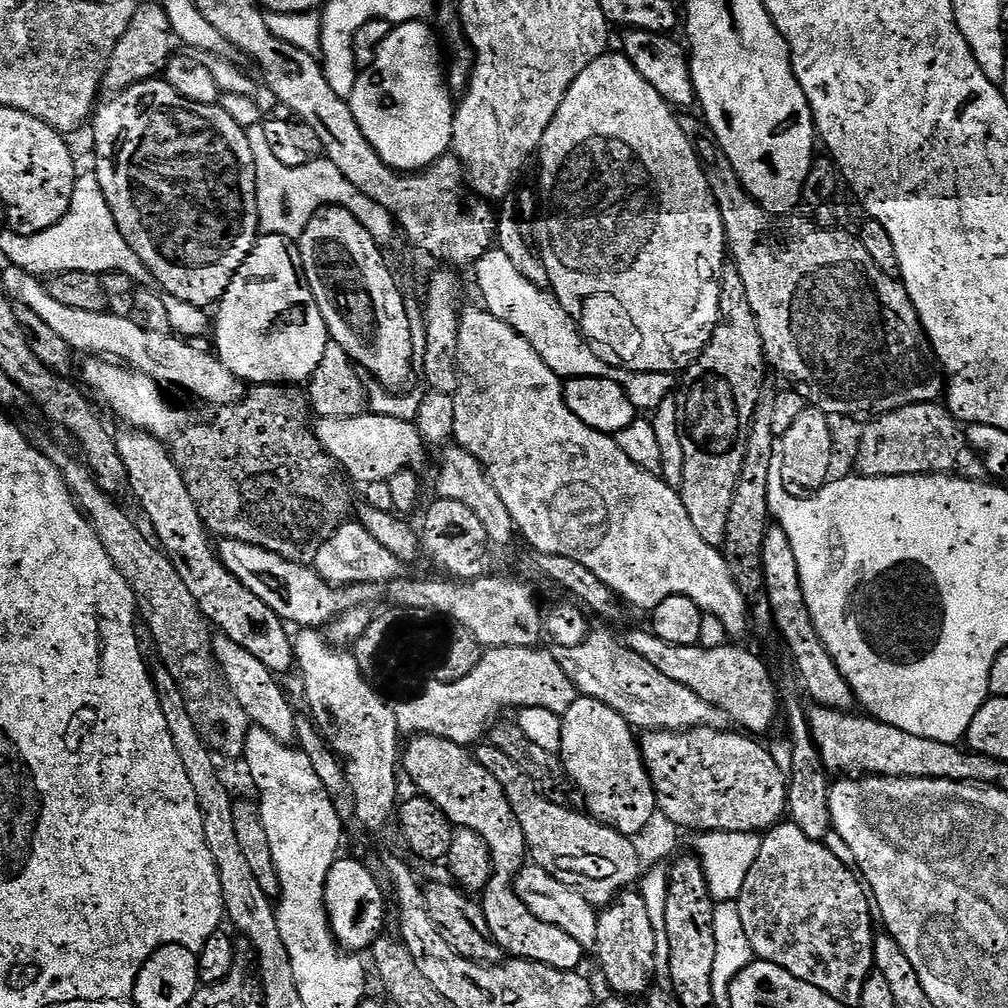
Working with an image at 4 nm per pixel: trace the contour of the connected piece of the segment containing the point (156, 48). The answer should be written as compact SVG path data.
M158 2L141 3L137 7L134 18L130 18L130 26L126 26L126 34L118 38L110 54L110 62L104 72L103 87L107 91L109 88L109 93L115 94L126 88L133 88L143 80L157 79L174 55L172 44L174 45L172 27L164 7Z

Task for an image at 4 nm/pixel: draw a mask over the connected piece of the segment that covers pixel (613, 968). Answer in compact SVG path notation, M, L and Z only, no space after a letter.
M625 890L616 897L615 901L597 915L598 938L594 955L600 959L600 968L604 971L604 980L613 988L615 995L620 998L640 998L653 987L652 976L656 970L656 931L654 922L650 922L650 910L646 910L646 902L639 891Z

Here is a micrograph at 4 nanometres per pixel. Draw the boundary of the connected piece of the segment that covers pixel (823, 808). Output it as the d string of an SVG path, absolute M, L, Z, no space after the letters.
M792 704L788 708L788 728L792 734L792 772L789 773L788 816L808 838L825 841L832 830L829 808L830 776L808 725L808 712Z

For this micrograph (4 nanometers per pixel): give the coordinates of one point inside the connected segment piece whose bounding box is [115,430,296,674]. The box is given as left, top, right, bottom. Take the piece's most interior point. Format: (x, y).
(154, 478)

